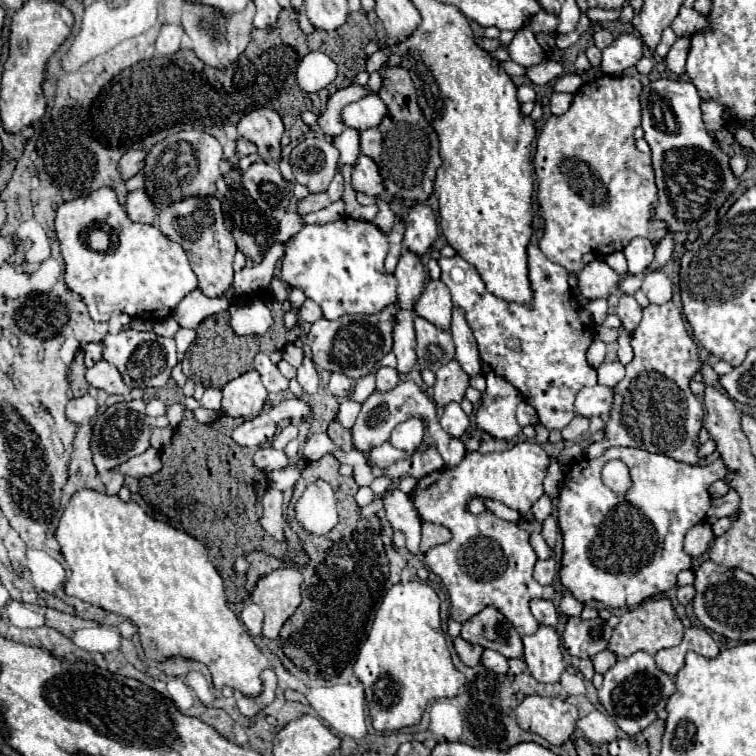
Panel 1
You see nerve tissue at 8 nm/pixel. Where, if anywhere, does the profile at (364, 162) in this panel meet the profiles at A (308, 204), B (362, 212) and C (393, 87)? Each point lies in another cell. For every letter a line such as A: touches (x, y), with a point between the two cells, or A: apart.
A: apart
B: touches (351, 180)
C: touches (377, 169)

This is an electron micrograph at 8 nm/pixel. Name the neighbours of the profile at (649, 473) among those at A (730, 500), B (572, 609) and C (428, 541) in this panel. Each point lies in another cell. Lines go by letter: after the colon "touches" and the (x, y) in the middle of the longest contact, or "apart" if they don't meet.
A: touches (707, 509)
B: touches (575, 598)
C: apart

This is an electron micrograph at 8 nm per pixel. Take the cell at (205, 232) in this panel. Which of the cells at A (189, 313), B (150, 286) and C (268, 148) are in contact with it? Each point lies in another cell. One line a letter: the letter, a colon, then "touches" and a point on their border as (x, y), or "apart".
A: touches (208, 295)
B: touches (183, 251)
C: apart

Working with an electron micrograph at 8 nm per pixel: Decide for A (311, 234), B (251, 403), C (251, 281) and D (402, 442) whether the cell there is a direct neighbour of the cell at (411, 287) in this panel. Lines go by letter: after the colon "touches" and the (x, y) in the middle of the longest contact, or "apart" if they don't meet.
A: touches (396, 287)
B: apart
C: apart
D: apart

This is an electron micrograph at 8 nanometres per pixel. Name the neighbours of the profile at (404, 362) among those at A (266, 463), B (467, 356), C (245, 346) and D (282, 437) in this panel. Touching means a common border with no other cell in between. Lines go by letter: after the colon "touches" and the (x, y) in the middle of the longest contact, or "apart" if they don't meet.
A: apart
B: apart
C: apart
D: apart

